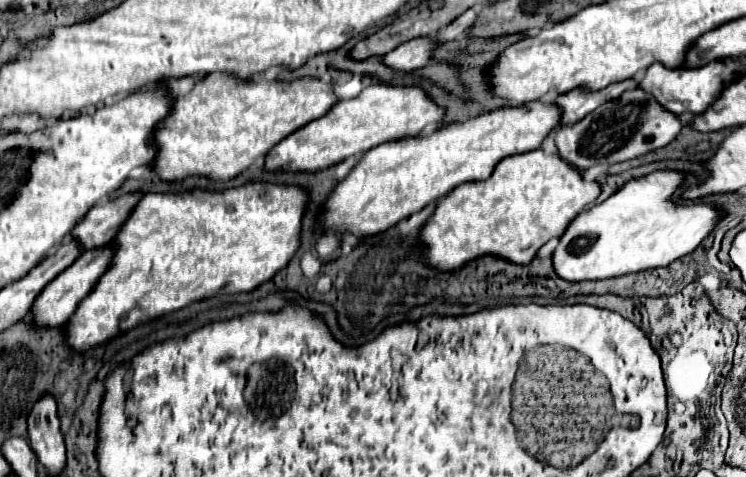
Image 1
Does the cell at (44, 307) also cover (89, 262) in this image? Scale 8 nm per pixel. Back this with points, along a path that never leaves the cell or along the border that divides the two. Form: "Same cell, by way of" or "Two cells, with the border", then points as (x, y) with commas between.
Same cell, by way of (62, 279)

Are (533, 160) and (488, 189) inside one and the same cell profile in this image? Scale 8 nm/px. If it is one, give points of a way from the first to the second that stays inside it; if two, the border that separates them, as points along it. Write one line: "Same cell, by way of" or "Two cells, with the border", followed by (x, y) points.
Same cell, by way of (517, 185), (490, 192)

